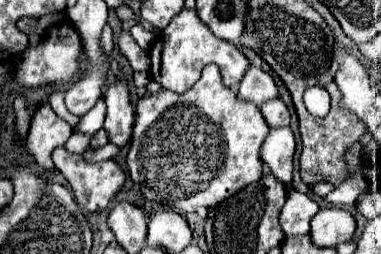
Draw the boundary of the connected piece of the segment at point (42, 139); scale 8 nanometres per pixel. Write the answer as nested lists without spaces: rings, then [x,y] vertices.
[[[43,105],[39,111],[35,111],[27,135],[27,151],[35,157],[35,161],[43,169],[53,169],[51,153],[57,147],[63,147],[69,139],[73,129],[67,121],[59,119],[51,105]]]

